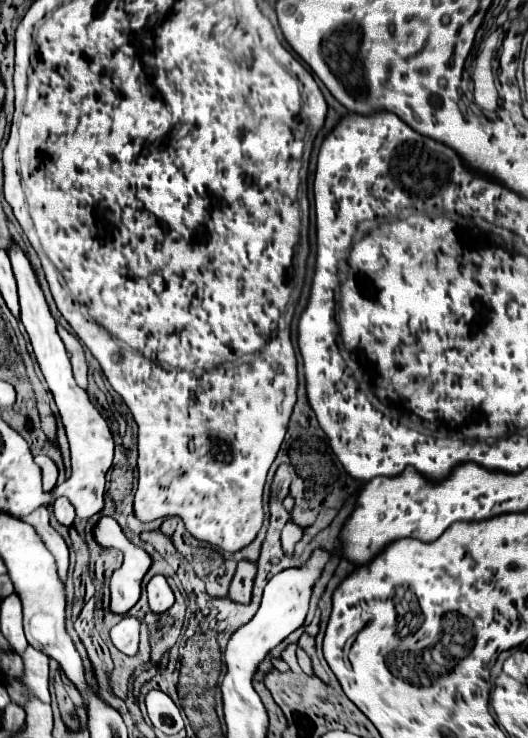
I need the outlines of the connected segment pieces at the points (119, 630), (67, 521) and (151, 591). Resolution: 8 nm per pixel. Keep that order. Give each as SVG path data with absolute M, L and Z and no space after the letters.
M123 617L121 623L117 623L111 629L111 643L125 655L135 655L139 645L139 627L141 623L135 617Z
M57 499L57 501L53 503L53 515L55 515L55 519L57 519L61 525L69 527L69 525L73 523L73 519L75 519L75 509L67 503L67 499Z
M163 575L151 577L151 581L147 583L147 595L149 595L149 605L155 613L165 613L175 601L173 591Z

